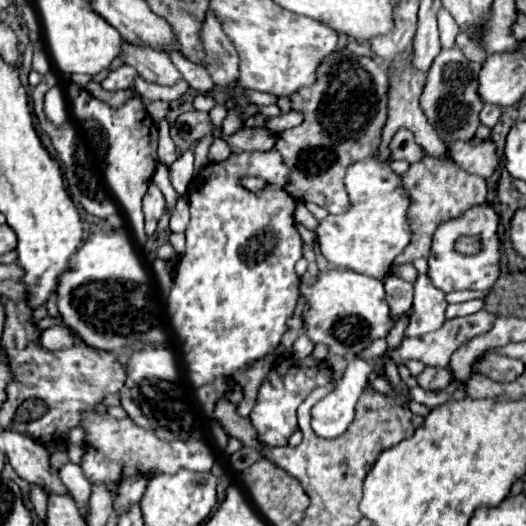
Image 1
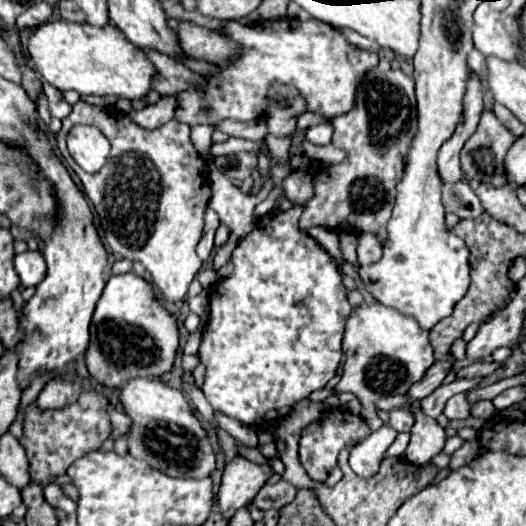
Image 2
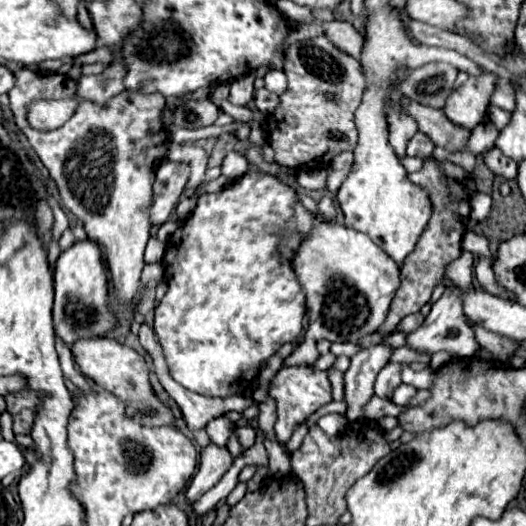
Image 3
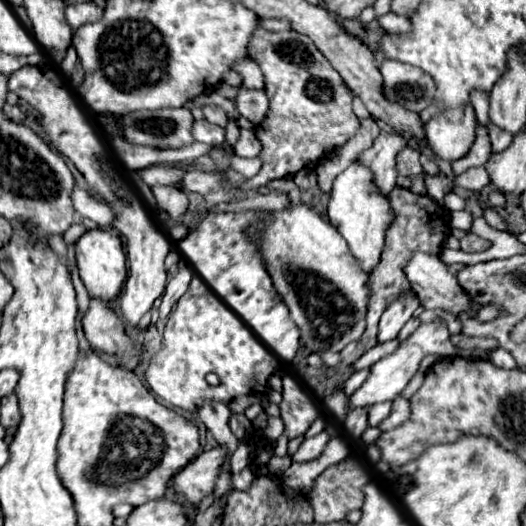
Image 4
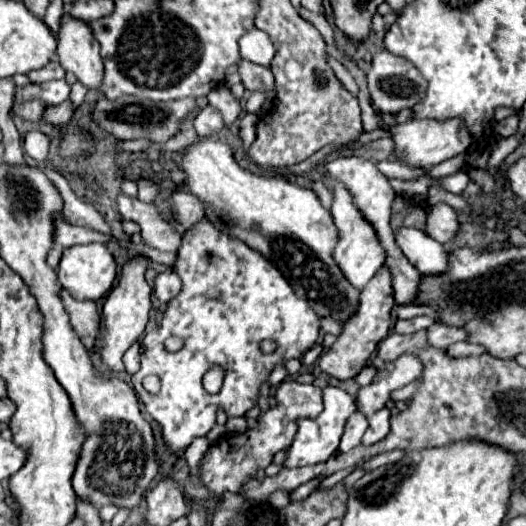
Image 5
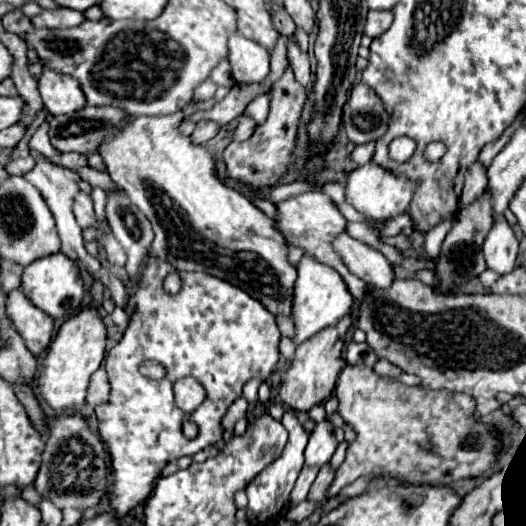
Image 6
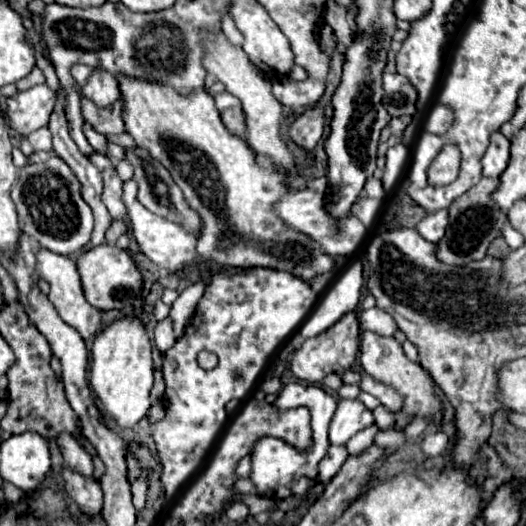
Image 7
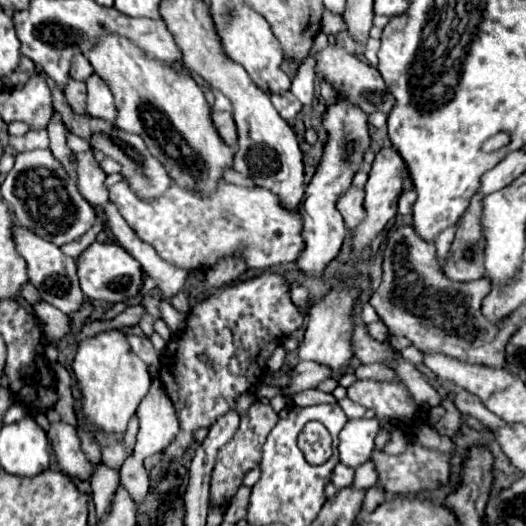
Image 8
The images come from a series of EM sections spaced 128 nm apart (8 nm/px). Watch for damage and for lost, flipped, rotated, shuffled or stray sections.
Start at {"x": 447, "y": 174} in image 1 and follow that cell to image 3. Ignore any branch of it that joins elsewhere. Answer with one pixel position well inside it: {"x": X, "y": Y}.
{"x": 450, "y": 203}

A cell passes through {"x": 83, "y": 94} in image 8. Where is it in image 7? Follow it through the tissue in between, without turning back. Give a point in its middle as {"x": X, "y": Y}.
{"x": 108, "y": 122}

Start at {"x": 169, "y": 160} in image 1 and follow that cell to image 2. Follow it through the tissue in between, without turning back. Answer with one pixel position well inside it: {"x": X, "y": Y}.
{"x": 233, "y": 146}

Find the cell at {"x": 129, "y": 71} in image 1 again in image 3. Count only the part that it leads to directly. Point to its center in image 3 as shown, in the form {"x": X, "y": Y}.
{"x": 100, "y": 89}

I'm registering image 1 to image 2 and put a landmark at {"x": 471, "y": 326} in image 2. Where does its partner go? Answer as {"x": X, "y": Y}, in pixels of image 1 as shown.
{"x": 422, "y": 272}

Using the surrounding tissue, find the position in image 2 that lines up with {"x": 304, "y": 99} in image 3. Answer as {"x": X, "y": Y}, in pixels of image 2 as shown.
{"x": 346, "y": 139}

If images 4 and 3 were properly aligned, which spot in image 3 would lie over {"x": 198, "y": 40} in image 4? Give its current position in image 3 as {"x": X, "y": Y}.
{"x": 230, "y": 32}

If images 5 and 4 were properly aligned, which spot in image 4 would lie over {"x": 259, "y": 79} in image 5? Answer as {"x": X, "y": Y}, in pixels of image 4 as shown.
{"x": 245, "y": 89}

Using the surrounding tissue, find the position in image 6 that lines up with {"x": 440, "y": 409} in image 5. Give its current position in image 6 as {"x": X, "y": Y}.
{"x": 394, "y": 440}

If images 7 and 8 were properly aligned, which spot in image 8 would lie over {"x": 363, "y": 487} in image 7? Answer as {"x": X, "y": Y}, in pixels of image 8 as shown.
{"x": 369, "y": 487}

